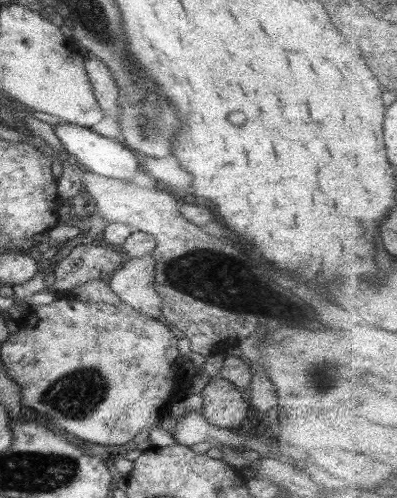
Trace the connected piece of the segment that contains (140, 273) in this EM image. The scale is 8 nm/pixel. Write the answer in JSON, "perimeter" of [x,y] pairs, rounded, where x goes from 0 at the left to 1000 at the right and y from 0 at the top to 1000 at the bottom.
{"perimeter":[[[380,512],[327,520],[272,554],[267,570],[305,606],[363,637],[395,641],[406,633],[401,594],[385,580]]]}

